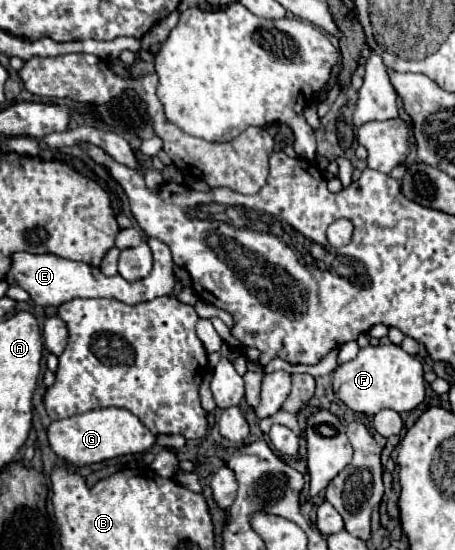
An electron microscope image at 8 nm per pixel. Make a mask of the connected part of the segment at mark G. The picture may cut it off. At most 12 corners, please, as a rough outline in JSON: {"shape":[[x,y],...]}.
{"shape":[[93,409],[47,427],[73,467],[145,453],[155,435],[127,409]]}

